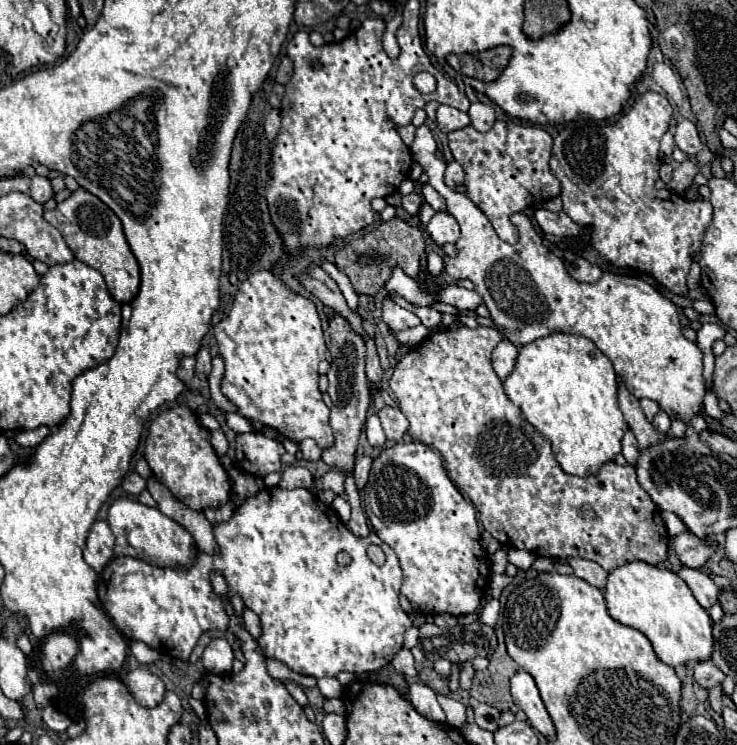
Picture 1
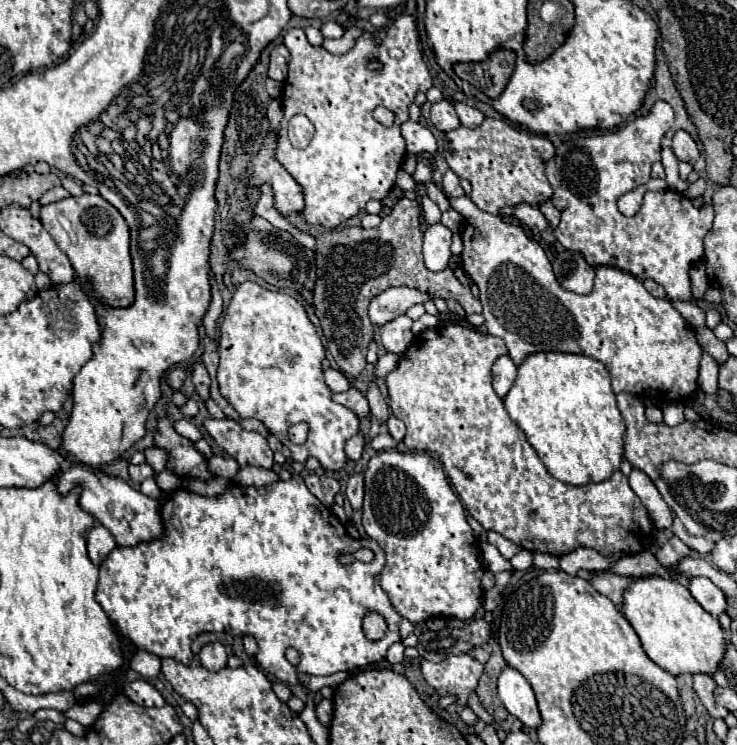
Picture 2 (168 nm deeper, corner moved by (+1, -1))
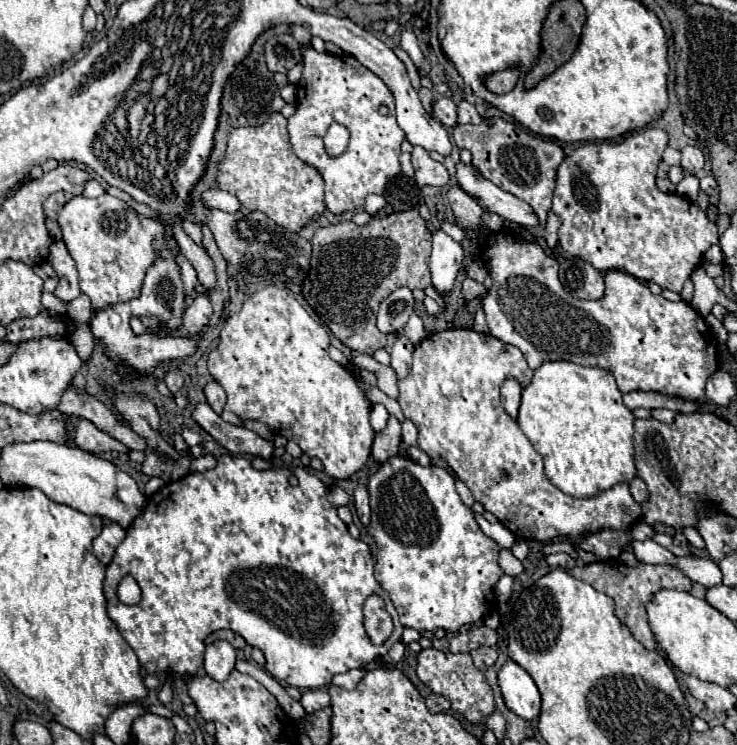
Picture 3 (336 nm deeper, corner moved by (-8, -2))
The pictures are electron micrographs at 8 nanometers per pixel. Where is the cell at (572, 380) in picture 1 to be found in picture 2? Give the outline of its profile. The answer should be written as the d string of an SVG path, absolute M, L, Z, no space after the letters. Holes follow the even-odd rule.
M534 352L518 366L518 376L504 396L504 406L510 418L526 432L528 442L546 464L548 472L560 482L582 486L588 482L602 482L618 470L624 456L626 426L616 406L616 394L610 384L610 374L602 362L586 354L568 352Z

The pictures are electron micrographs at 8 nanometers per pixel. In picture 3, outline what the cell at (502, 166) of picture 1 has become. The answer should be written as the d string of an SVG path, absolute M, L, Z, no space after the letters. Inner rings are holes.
M501 117L483 119L477 125L457 125L453 129L453 139L459 149L469 149L473 153L473 165L485 179L529 203L539 217L539 227L545 227L555 189L555 173L565 159L563 149L555 141L531 135Z

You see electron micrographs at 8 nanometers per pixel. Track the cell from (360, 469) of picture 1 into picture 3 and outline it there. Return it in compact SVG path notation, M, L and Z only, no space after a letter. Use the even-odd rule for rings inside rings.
M363 485L355 489L353 501L355 501L355 509L357 509L359 521L367 527L369 525L369 493L367 493L367 489Z

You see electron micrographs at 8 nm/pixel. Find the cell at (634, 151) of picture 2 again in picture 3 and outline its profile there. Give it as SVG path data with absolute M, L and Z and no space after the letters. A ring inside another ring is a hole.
M643 129L631 133L621 143L597 141L579 143L557 169L557 187L551 211L559 215L559 245L565 253L589 261L597 271L625 271L641 281L653 281L663 289L681 291L691 271L699 265L703 253L719 241L717 225L685 197L663 193L655 185L655 171L667 149L667 133L663 129Z

